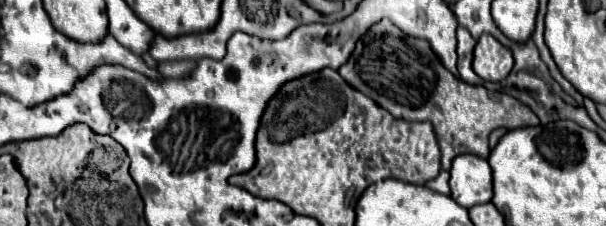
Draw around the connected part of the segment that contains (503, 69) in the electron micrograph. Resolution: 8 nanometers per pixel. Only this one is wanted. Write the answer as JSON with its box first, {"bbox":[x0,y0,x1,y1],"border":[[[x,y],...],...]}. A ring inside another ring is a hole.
{"bbox":[474,35,512,81],"border":[[[482,35],[474,49],[474,71],[486,81],[504,81],[512,71],[512,51],[490,35]]]}

